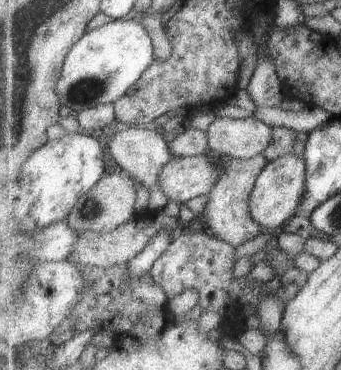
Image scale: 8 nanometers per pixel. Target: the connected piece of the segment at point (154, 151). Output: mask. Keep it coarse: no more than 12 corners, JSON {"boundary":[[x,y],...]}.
{"boundary":[[130,126],[110,134],[107,149],[161,211],[169,195],[161,171],[172,151],[162,130]]}

